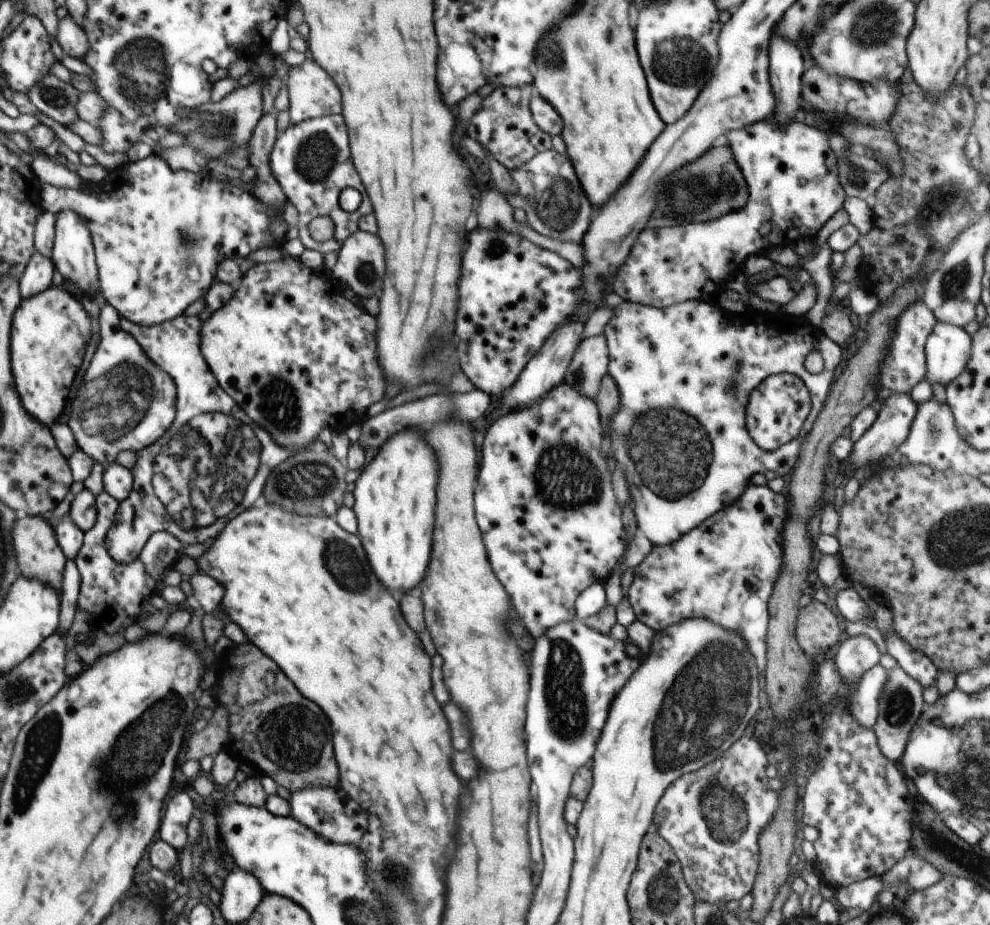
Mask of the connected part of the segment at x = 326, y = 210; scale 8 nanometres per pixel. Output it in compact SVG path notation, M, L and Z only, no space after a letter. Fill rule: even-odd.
M328 115L289 125L276 139L274 150L270 155L270 168L284 189L289 202L292 202L299 212L299 224L297 225L299 238L306 249L321 252L323 255L328 252L338 254L343 242L359 230L360 218L372 212L372 202L350 158L348 134L346 134L346 124L342 116ZM344 188L356 188L364 196L364 204L357 211L349 213L340 207L338 199ZM316 217L332 219L335 233L330 240L318 242L311 237L309 224Z

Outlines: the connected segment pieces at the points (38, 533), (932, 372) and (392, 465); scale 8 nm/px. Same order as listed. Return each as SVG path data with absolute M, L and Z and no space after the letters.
M27 516L17 520L16 528L13 529L13 540L22 576L51 586L61 594L62 598L62 579L67 558L58 544L54 527L49 523L47 517Z
M937 321L925 344L926 378L947 387L967 368L971 336L963 328Z
M414 428L396 432L364 468L354 488L354 514L372 570L388 590L410 590L426 574L432 552L438 458Z

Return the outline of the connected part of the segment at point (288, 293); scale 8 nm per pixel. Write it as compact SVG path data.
M286 255L283 259L278 261L270 261L267 263L255 263L251 265L246 274L240 278L240 288L235 290L232 298L221 306L217 311L214 311L210 318L203 322L202 338L200 344L202 345L202 353L204 360L211 367L211 371L215 374L218 384L236 402L240 402L240 408L248 414L248 416L260 424L260 428L268 430L270 436L288 448L308 448L312 442L318 438L320 430L323 428L330 428L332 432L346 431L350 425L366 420L366 410L368 406L380 402L386 394L386 382L382 378L380 366L378 366L377 352L376 352L376 317L370 315L363 307L355 305L349 301L344 295L344 286L332 277L332 272L316 272L315 269L304 266L297 257Z

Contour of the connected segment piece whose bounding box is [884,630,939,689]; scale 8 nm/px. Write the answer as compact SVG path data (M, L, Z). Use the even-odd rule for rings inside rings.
M895 630L890 638L884 640L887 653L897 660L898 665L908 676L917 680L924 689L932 685L936 686L939 670L932 660L920 651L915 651L905 641L902 642L900 635Z

